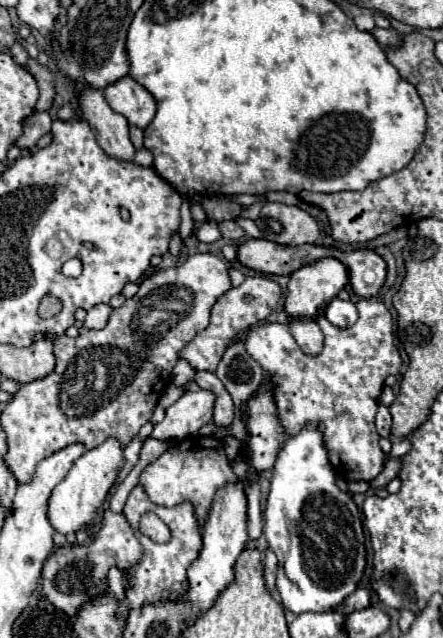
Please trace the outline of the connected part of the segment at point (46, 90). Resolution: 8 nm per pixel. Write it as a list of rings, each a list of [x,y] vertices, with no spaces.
[[[30,58],[28,66],[24,66],[24,68],[36,78],[38,88],[40,88],[40,98],[38,98],[36,110],[38,112],[48,110],[52,106],[52,100],[54,100],[54,74],[46,66],[40,66],[34,58]]]

